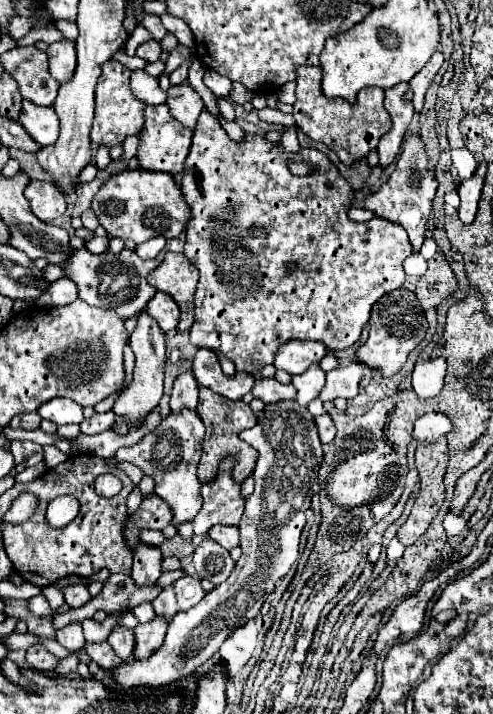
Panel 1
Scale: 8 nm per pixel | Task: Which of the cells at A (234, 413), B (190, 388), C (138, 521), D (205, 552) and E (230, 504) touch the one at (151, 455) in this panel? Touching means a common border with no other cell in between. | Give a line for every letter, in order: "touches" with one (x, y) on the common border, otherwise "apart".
A: touches (201, 445)
B: touches (183, 409)
C: touches (167, 504)
D: apart
E: touches (202, 503)

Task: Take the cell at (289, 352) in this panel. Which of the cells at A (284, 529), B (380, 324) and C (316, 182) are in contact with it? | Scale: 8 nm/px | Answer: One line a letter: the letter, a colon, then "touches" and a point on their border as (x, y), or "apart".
A: apart
B: apart
C: touches (301, 340)

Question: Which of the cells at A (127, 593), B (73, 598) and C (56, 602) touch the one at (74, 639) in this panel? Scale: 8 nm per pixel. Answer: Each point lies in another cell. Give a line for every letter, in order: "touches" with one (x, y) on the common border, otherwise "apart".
A: touches (68, 624)
B: apart
C: apart

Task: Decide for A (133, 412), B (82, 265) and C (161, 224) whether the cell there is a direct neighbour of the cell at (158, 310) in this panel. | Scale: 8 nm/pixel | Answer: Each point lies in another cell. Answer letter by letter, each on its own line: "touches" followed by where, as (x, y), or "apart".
A: touches (155, 320)
B: touches (148, 300)
C: apart

